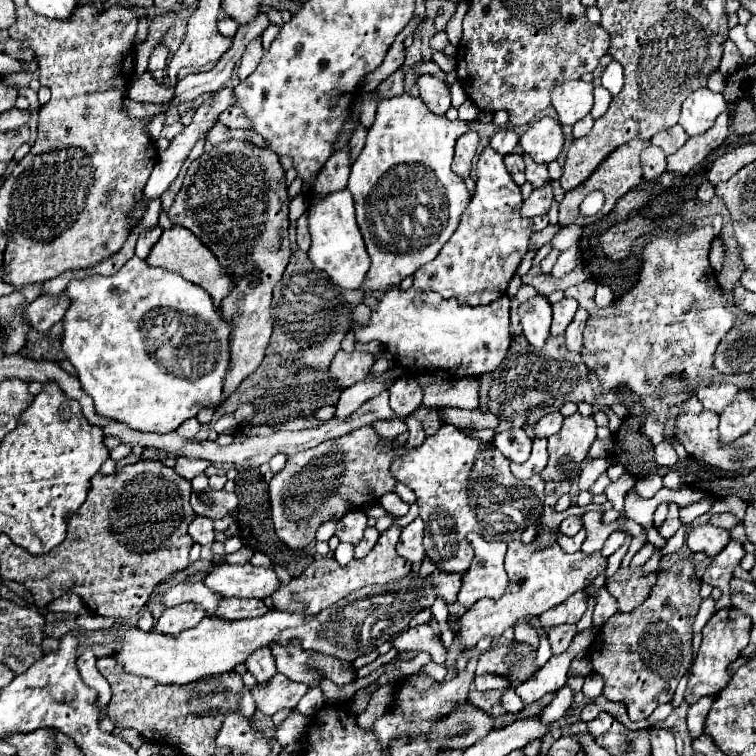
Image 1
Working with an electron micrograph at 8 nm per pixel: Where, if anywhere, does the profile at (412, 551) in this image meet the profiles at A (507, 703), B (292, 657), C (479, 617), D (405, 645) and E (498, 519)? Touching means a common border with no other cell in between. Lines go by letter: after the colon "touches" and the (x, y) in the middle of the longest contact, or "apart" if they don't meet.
A: apart
B: apart
C: apart
D: apart
E: touches (423, 535)

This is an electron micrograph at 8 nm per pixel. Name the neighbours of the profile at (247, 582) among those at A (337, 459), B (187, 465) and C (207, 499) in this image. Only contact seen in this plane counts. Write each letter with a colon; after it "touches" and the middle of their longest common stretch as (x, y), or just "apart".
A: apart
B: apart
C: apart

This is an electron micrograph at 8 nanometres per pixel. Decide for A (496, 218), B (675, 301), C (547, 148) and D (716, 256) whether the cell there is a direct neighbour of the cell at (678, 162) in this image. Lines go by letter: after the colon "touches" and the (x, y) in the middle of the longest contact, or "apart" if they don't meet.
A: apart
B: apart
C: apart
D: apart

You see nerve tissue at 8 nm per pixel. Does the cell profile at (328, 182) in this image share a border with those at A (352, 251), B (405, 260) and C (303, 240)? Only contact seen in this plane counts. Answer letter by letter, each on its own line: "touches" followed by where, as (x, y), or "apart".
A: touches (326, 193)
B: touches (349, 174)
C: apart

